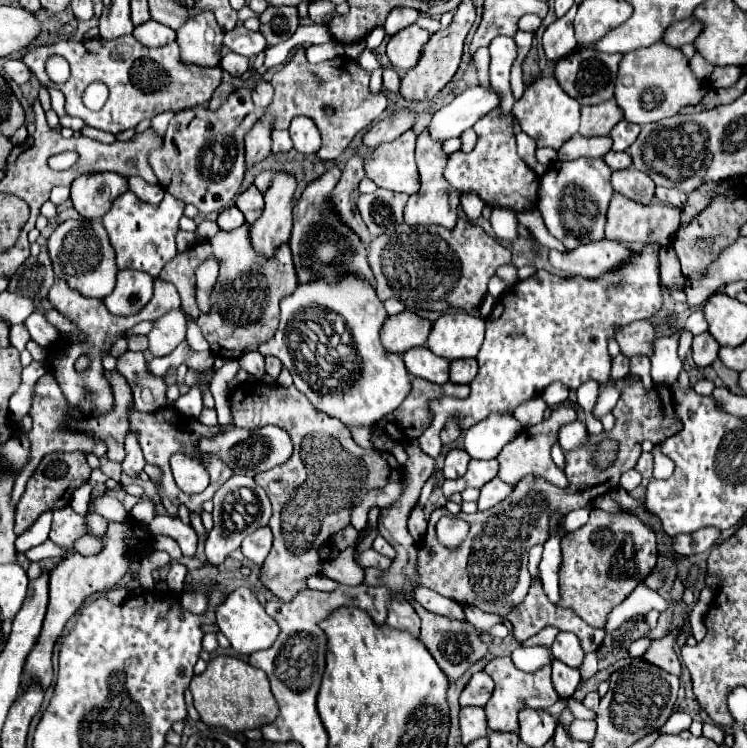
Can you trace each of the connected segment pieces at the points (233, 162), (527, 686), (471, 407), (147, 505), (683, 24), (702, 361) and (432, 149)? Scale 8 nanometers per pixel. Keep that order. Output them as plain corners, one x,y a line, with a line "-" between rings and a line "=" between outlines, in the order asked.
251,87
235,89
217,111
199,105
175,113
165,133
163,147
149,155
149,163
165,191
179,197
183,203
193,203
205,215
223,211
231,203
245,175
243,137
257,123
251,93
=
497,657
497,659
491,659
483,671
495,681
495,691
489,699
489,703
485,705
487,723
493,731
517,731
519,729
517,713
521,709
547,709
549,705
553,705
559,699
559,695
553,689
553,683
551,683
551,665
539,669
535,673
523,673
513,665
511,657
=
647,243
627,263
595,279
565,279
549,271
535,271
531,277
509,287
485,319
485,341
477,355
479,373
471,381
471,395
465,401
443,397
431,403
433,421
419,437
423,451
433,457
441,455
441,431
449,419
455,419
467,431
491,413
513,413
519,403
541,395
555,381
571,391
589,379
607,381
612,361
607,343
615,339
617,327
651,319
661,311
659,251
659,243
=
141,497
141,501
137,501
137,505
131,509
131,517
133,517
137,523
149,525
149,523
151,523
151,519
155,517
153,501
151,501
149,497
=
683,19
677,23
671,23
663,33
663,43
675,49
681,49
687,43
693,43
695,37
701,33
701,23
697,19
=
701,333
693,339
693,361
697,367
707,367
717,359
719,343
713,339
711,333
=
423,131
417,137
417,149
415,149
417,169
421,177
421,189
413,193
405,205
405,223
407,225
441,225
445,229
453,229
457,223
457,205
459,205
459,193
443,179
443,167
447,155
441,149
441,143
435,143
429,139
427,131

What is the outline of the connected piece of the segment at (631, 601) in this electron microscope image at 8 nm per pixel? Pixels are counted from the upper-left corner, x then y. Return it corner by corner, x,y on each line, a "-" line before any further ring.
641,581
635,591
619,605
611,611
609,615
609,623
607,623
607,633
619,629
619,625
625,621
625,619
631,619
635,615
641,615
641,613
649,613
651,609
657,609
657,611
665,611
667,609
667,601
653,589
647,587
645,581

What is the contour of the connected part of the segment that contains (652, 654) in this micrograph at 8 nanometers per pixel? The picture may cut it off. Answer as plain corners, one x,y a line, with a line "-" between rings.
673,629
663,639
653,641
651,647
645,651
643,659
665,669
667,673
679,677
681,675
681,663
679,663
679,657
675,653
675,645
677,645
677,639
681,633
683,633
683,629

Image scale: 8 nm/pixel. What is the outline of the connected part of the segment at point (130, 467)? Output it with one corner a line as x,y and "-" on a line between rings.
131,431
125,439
125,461
121,463
123,465
123,471
127,475
137,475
143,467
145,467
145,457
143,457
143,451
141,451
141,445
139,445
139,433
137,431

